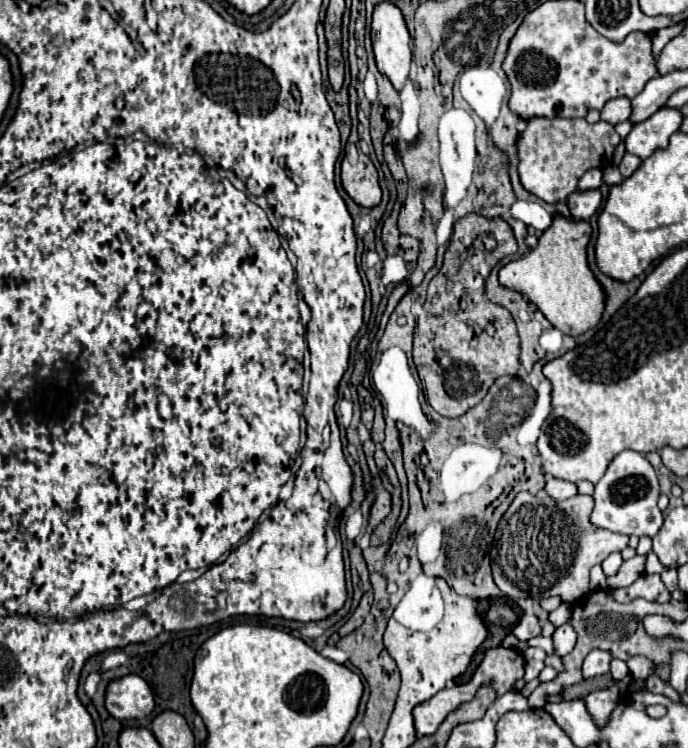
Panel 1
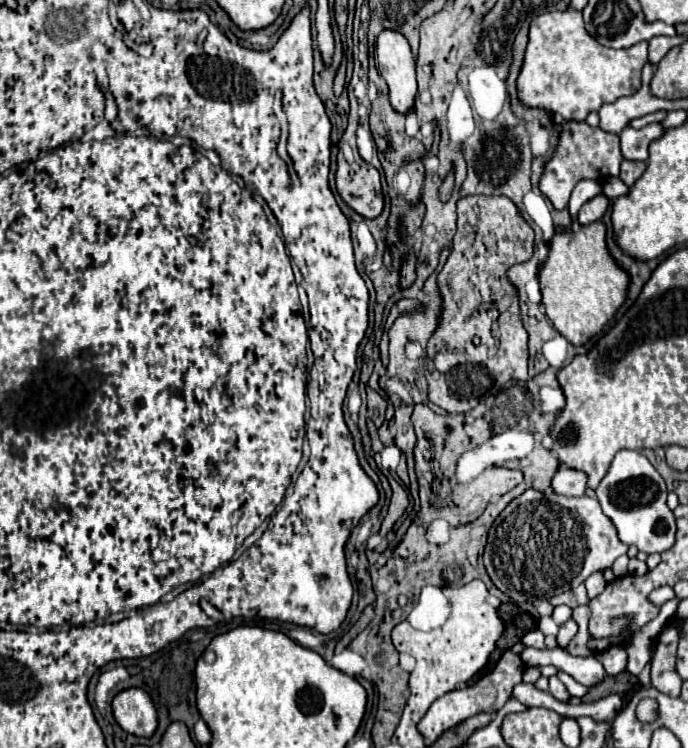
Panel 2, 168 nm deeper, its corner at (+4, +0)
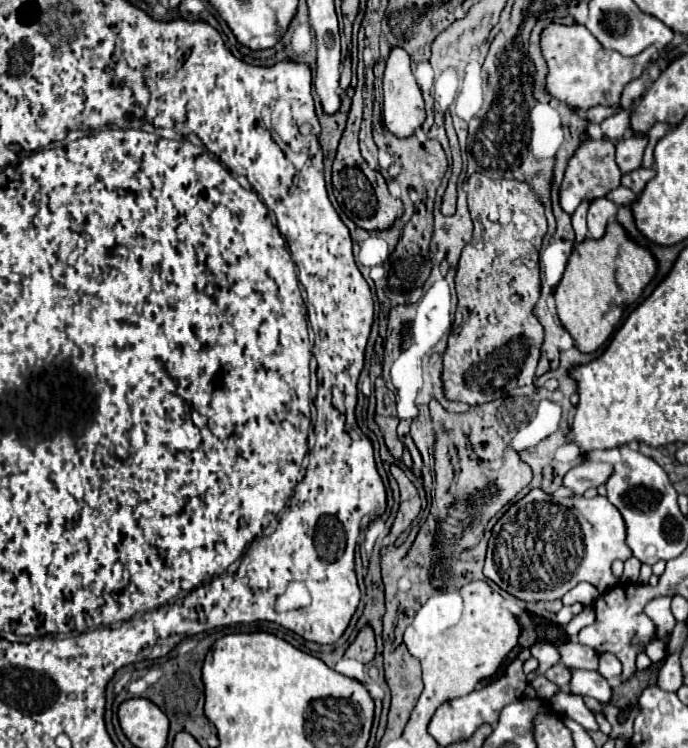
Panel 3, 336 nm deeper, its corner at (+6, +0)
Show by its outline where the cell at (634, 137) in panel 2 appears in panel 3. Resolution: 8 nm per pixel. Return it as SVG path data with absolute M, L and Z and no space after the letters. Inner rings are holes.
M629 135L617 141L617 165L623 175L641 167L645 143L647 143L647 137L635 137L635 135Z

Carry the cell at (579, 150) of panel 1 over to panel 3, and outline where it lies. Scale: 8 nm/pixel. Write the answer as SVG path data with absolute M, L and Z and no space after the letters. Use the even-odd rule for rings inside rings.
M585 139L581 147L577 149L575 157L569 161L569 167L565 171L565 179L561 185L561 207L569 215L575 213L581 201L595 201L599 197L605 197L611 189L617 189L621 185L621 171L615 163L615 145L611 141L595 141Z

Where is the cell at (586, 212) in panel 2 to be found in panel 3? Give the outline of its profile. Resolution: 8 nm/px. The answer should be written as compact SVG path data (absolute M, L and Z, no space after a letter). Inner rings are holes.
M595 199L589 207L589 215L587 215L587 225L589 225L589 237L591 239L601 239L605 235L607 223L611 219L615 219L617 215L617 205L609 199Z

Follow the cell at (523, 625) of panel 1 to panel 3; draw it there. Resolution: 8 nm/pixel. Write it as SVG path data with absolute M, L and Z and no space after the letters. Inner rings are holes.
M535 643L535 645L531 647L531 655L539 662L539 671L526 675L528 682L530 682L535 675L541 675L541 673L545 673L549 667L557 665L559 659L561 659L561 655L559 655L559 651L557 651L557 647L555 647L553 643Z

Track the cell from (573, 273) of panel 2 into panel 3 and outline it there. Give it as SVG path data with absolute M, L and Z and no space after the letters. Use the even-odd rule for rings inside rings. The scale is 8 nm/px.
M611 221L605 237L587 239L575 247L569 257L563 279L555 289L557 315L563 327L577 341L577 349L583 353L593 353L603 347L621 323L627 305L635 303L643 289L651 283L657 273L657 259L653 253L631 241L627 231Z

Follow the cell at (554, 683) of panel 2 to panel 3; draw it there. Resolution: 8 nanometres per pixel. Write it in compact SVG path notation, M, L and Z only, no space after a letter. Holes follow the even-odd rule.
M561 689L549 703L551 703L553 711L557 711L561 715L569 715L577 723L581 723L587 731L599 731L599 723L597 723L595 715L591 713L591 709L587 709L587 705L583 703L583 699L579 695L573 695L573 693L567 693Z

